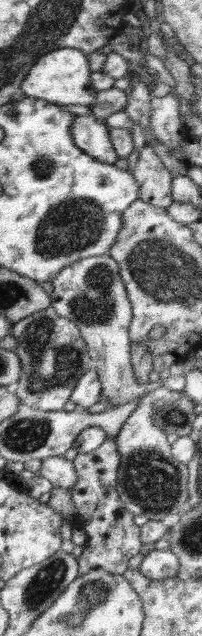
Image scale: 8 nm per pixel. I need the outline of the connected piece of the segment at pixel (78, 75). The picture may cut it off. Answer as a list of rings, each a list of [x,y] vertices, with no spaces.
[[[55,49],[47,55],[41,55],[35,65],[29,69],[27,77],[21,83],[21,90],[27,96],[45,99],[51,103],[63,105],[85,105],[91,107],[97,101],[97,90],[91,80],[92,69],[89,67],[87,54],[79,49]]]

